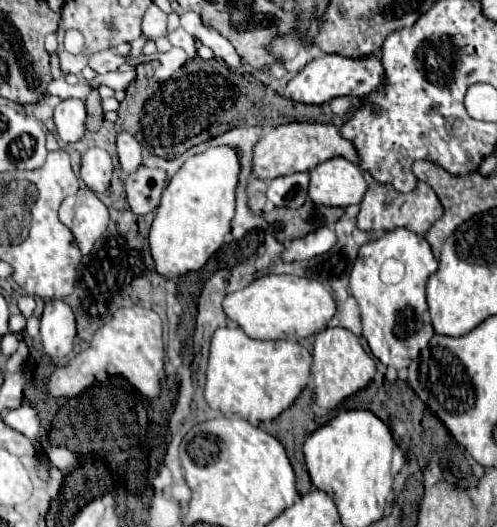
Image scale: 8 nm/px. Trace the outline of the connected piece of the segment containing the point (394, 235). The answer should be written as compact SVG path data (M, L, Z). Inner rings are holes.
M409 229L389 231L359 249L359 259L351 271L349 287L351 295L361 305L363 337L367 339L371 353L383 365L389 365L391 359L391 339L407 343L415 337L417 353L431 341L433 329L427 329L425 285L435 271L437 259L433 257L429 243Z

